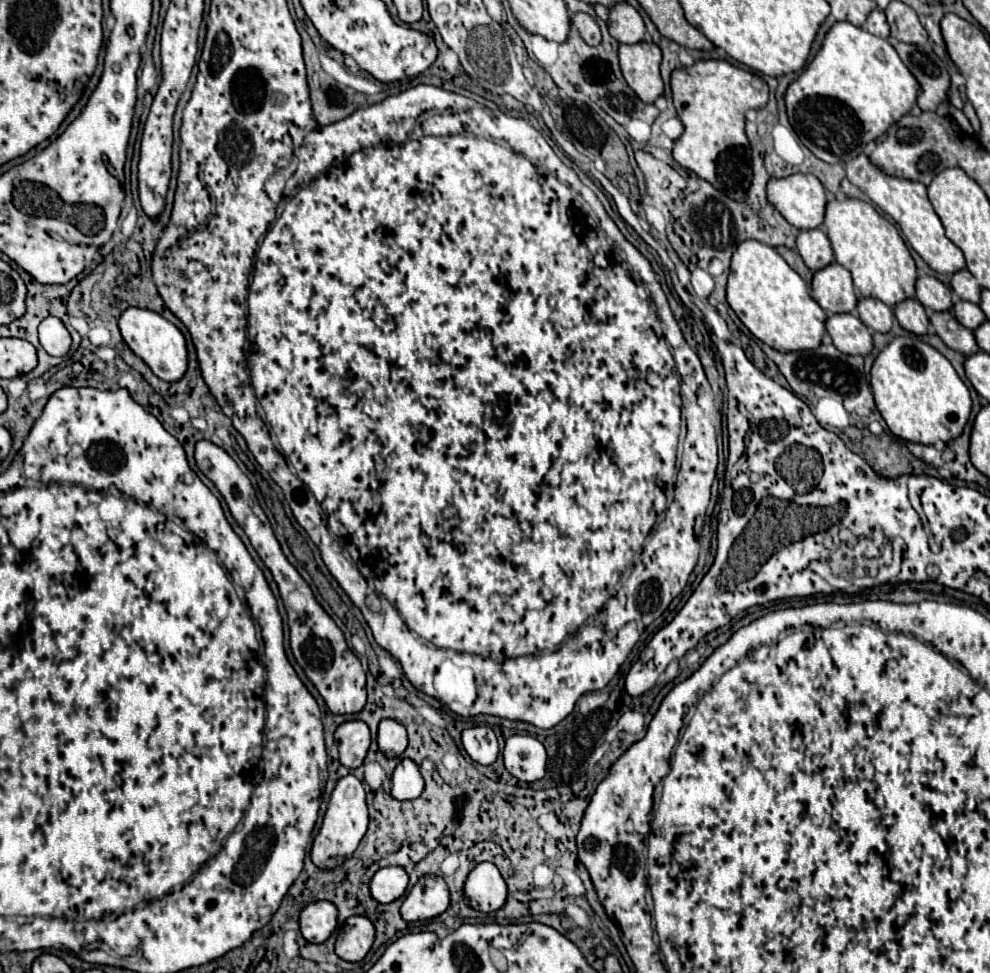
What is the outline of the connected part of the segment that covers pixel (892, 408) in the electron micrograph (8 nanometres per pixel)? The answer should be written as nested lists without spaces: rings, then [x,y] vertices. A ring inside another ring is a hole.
[[[895,337],[875,359],[871,369],[871,387],[879,413],[889,425],[889,431],[905,441],[935,445],[937,441],[951,443],[963,433],[971,415],[971,395],[967,385],[961,381],[953,365],[931,345],[923,343],[919,337]]]

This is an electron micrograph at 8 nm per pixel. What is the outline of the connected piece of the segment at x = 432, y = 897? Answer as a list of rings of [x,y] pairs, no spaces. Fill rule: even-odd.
[[[425,875],[407,893],[401,905],[401,917],[405,921],[425,921],[445,913],[449,907],[449,887],[443,877]]]

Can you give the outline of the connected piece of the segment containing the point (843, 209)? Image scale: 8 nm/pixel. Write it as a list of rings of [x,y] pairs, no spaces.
[[[849,197],[829,201],[825,211],[825,229],[835,251],[835,261],[851,271],[859,297],[875,297],[889,303],[889,307],[915,297],[915,261],[897,227],[881,217],[869,203]]]

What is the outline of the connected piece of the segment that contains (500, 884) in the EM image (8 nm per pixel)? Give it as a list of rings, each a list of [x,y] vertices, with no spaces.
[[[479,863],[465,881],[465,897],[483,913],[497,911],[507,901],[507,885],[493,863]]]

